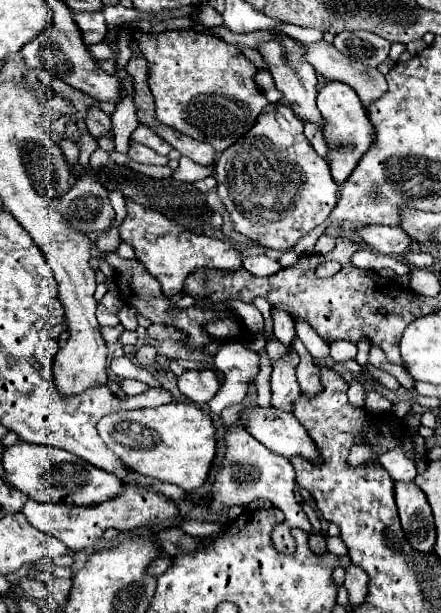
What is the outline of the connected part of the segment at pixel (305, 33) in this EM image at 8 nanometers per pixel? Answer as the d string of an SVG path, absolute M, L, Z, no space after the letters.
M276 21L276 27L284 29L285 33L288 33L294 39L297 39L303 43L317 42L323 39L324 34L318 29L302 28L295 25L284 25L284 23L278 23Z

